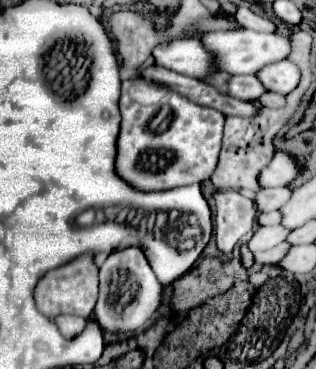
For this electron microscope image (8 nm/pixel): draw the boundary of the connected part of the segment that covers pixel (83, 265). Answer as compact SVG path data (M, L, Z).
M84 253L70 263L48 271L36 285L34 299L38 309L50 317L56 319L58 315L80 315L80 317L90 317L98 299L98 267L94 263L94 253Z

